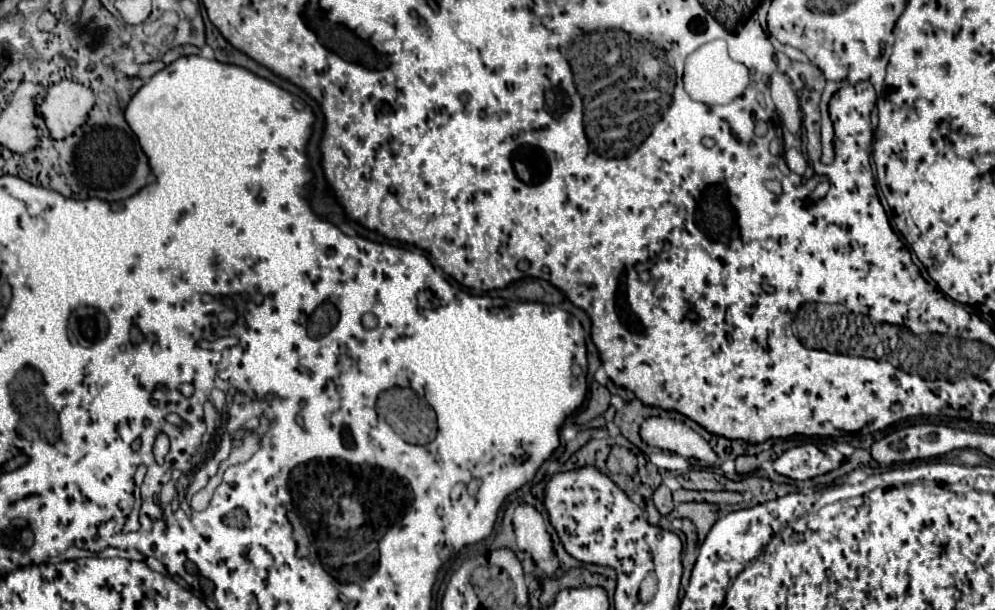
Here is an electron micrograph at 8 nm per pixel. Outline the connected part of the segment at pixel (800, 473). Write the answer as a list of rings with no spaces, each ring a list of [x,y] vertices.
[[[812,443],[786,449],[778,459],[774,459],[774,469],[780,475],[800,481],[824,475],[836,467],[840,467],[840,451],[829,446],[827,452],[823,452]]]

